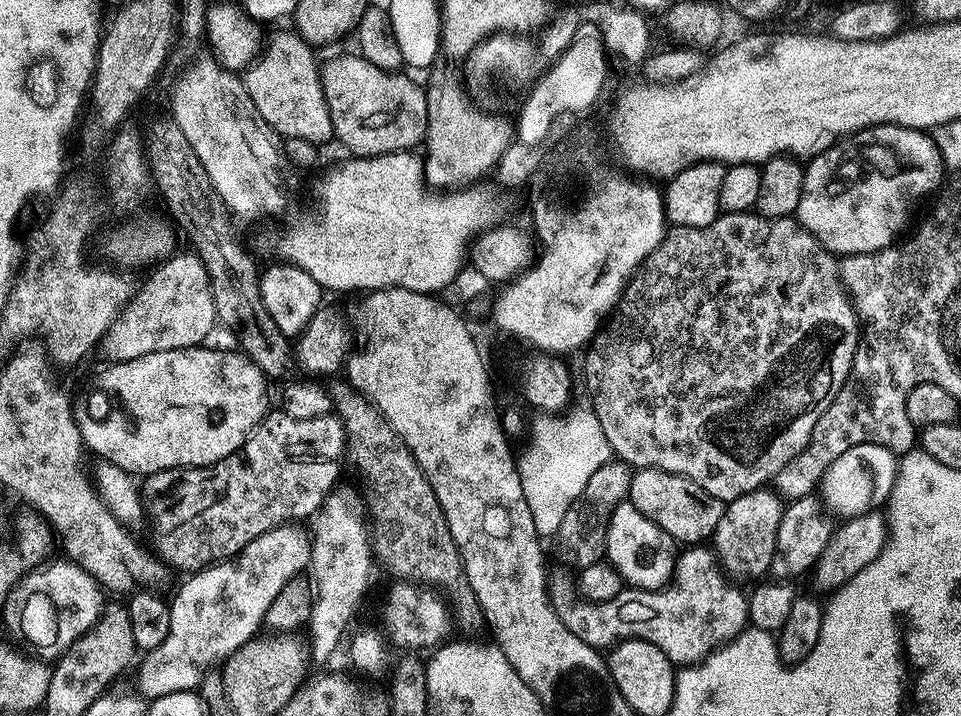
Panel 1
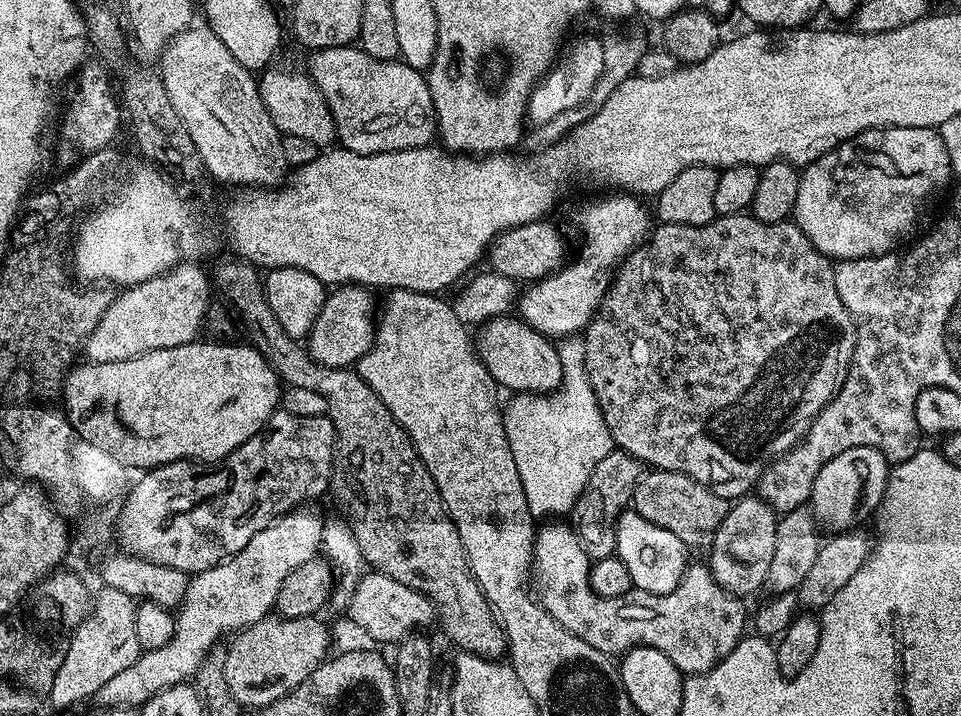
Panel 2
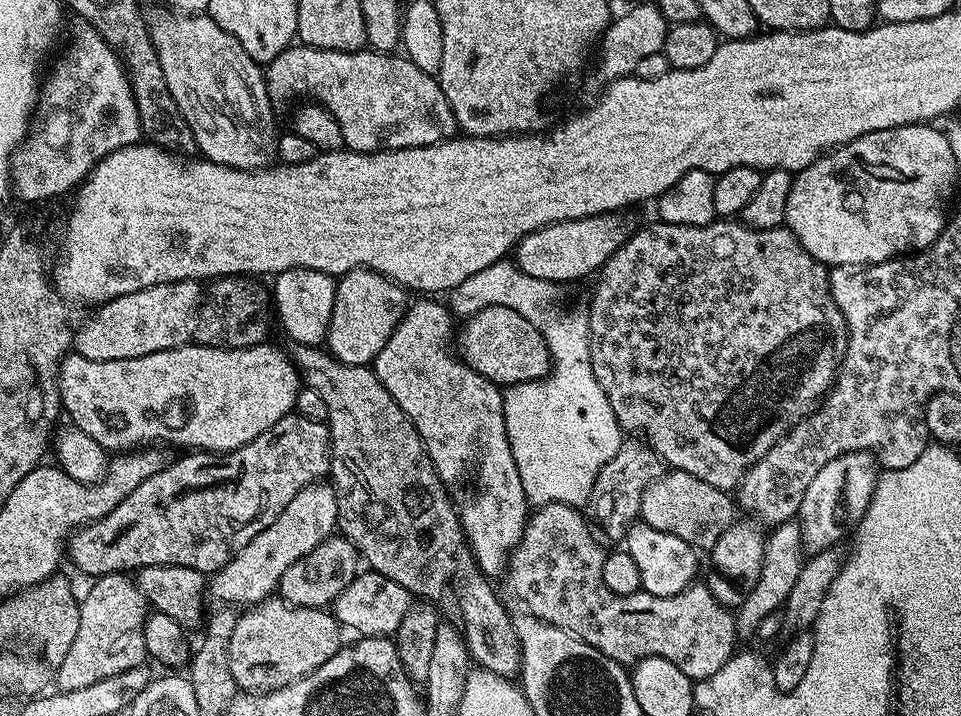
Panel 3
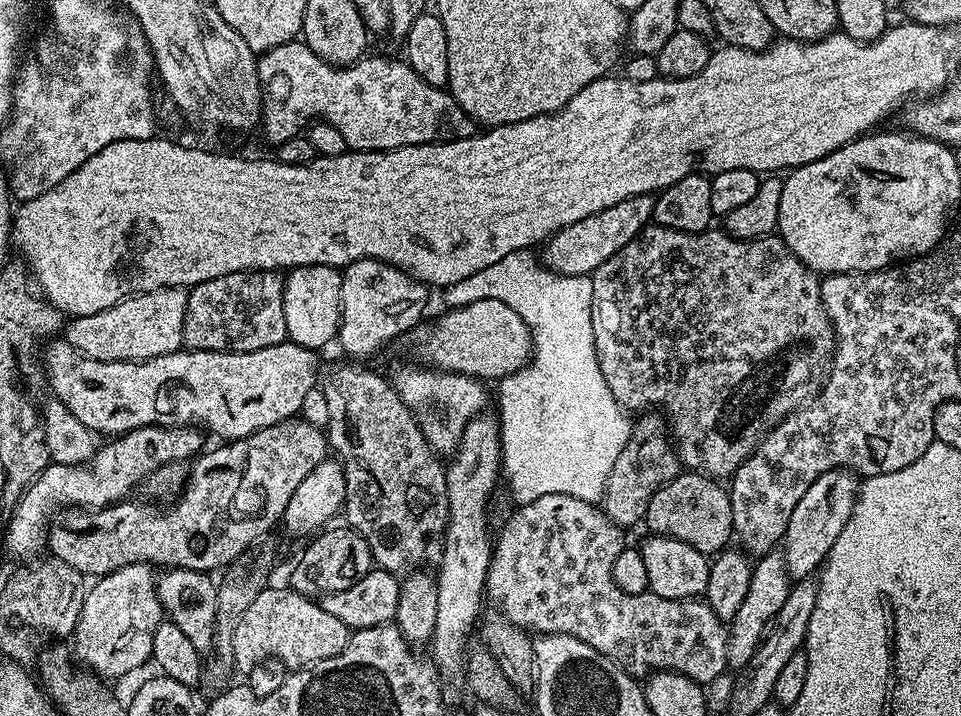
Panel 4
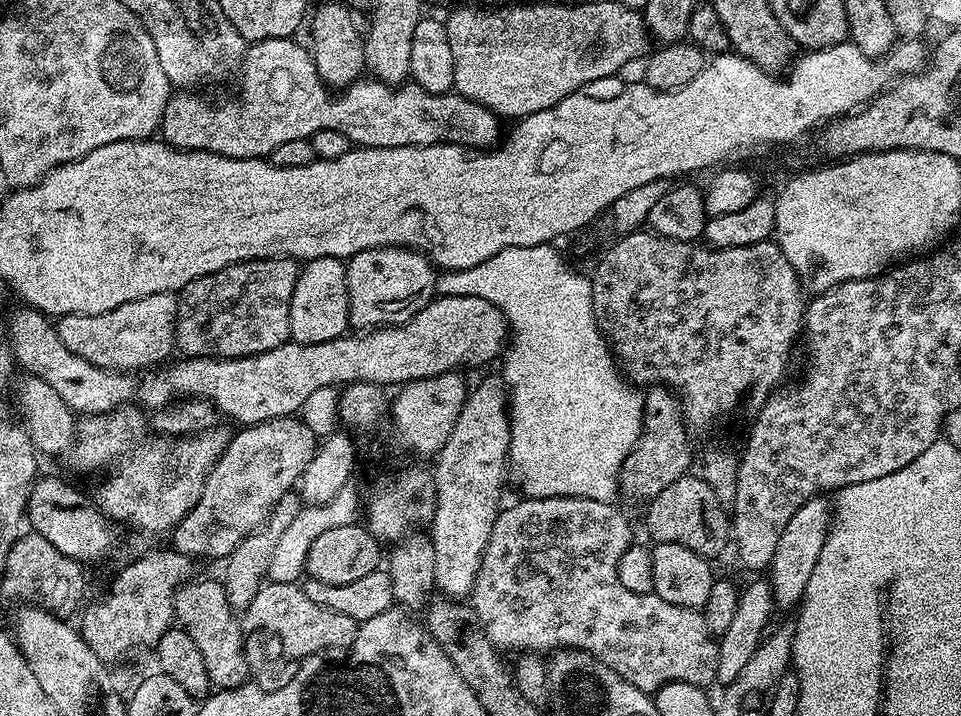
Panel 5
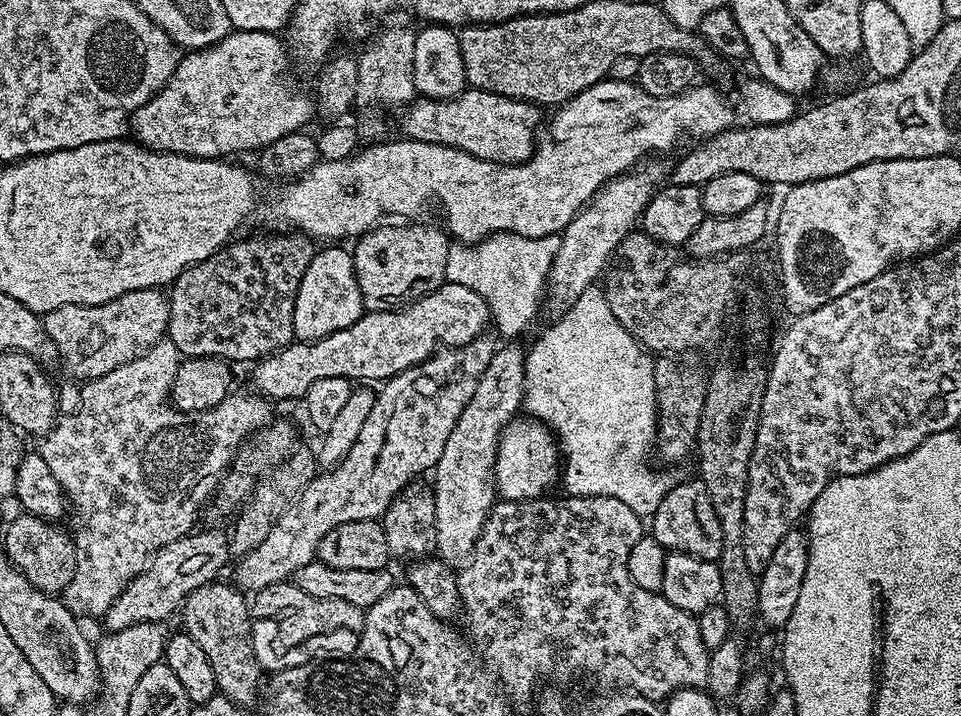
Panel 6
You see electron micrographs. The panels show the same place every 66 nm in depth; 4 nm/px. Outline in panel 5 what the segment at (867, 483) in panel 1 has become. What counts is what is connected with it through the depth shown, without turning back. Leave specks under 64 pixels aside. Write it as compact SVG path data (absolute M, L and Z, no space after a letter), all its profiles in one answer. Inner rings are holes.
M823 495L814 496L798 510L794 510L794 518L790 518L786 530L782 530L782 538L778 538L770 569L772 596L776 600L777 609L795 609L804 598L806 582L810 582L810 574L814 574L814 562L818 562L818 554L822 554L822 546L828 537L830 504L824 500L827 499Z

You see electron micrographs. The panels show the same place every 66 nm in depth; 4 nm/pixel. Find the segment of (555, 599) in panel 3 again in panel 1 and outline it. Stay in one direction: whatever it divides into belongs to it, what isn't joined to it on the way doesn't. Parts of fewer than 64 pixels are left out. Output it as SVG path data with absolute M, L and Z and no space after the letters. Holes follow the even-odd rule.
M688 546L683 551L677 555L676 569L672 571L672 579L664 587L655 590L629 587L601 604L587 602L571 604L570 601L564 600L561 604L555 605L560 621L574 635L582 638L582 642L586 642L591 648L597 650L615 646L622 640L638 639L658 646L658 650L662 650L662 654L666 654L666 658L672 661L673 665L699 664L704 657L716 651L720 645L727 644L744 631L749 623L748 597L732 585L735 583L731 579L726 578L717 553L711 547Z

